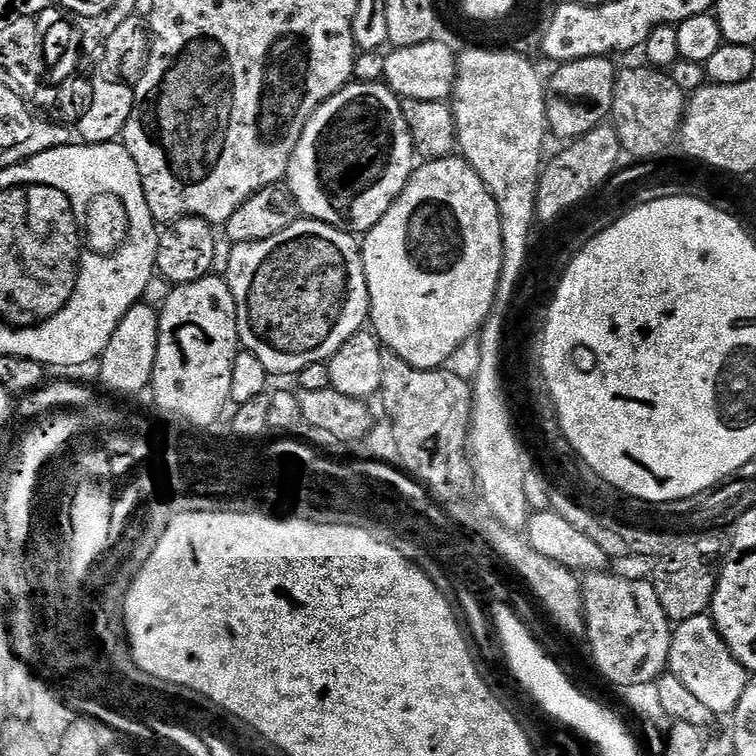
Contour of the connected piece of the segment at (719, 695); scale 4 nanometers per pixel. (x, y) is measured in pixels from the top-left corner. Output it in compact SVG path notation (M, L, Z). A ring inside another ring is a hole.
M708 614L681 620L675 625L670 642L668 672L678 678L678 682L682 682L686 690L692 691L716 718L731 717L738 702L742 702L742 694L750 679L748 669L741 666L738 658L734 658Z

